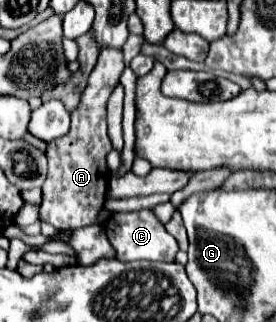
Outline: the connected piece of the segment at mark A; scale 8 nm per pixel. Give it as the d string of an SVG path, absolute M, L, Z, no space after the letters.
M103 47L95 69L89 75L89 83L83 91L81 105L71 113L71 129L65 137L47 143L49 175L43 185L43 205L39 219L51 223L55 229L79 229L97 223L97 213L105 203L105 189L111 177L105 163L111 151L111 139L107 135L105 107L113 87L119 83L123 71L123 49Z

